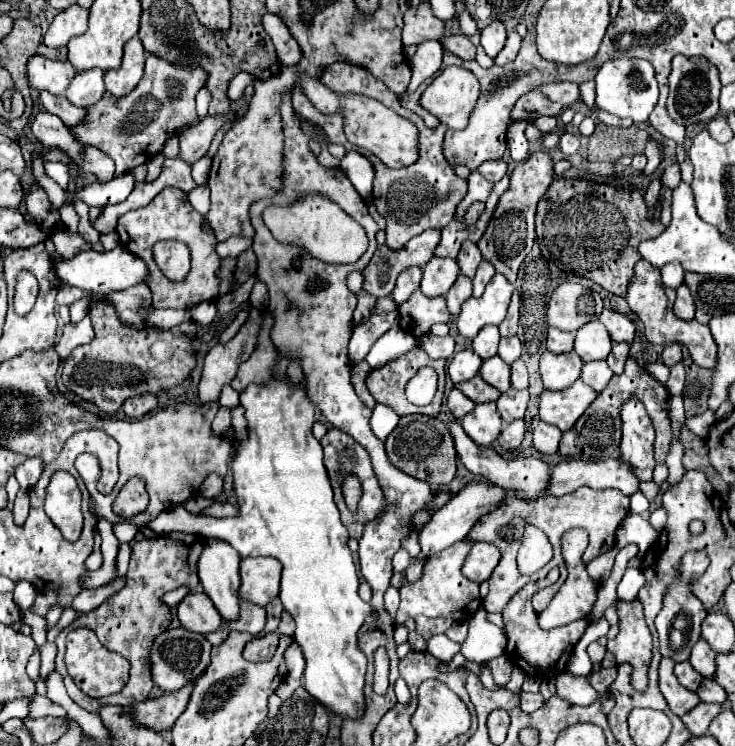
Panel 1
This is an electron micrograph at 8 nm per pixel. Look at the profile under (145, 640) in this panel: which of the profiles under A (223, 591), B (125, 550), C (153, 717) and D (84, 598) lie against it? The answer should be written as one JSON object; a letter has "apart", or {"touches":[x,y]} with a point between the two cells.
{"A":{"touches":[198,561]},"B":{"touches":[129,559]},"C":{"touches":[138,701]},"D":{"touches":[108,597]}}

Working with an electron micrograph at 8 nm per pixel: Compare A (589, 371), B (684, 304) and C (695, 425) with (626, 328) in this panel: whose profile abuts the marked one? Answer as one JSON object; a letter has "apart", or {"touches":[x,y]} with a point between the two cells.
{"A":"apart","B":"apart","C":"apart"}

